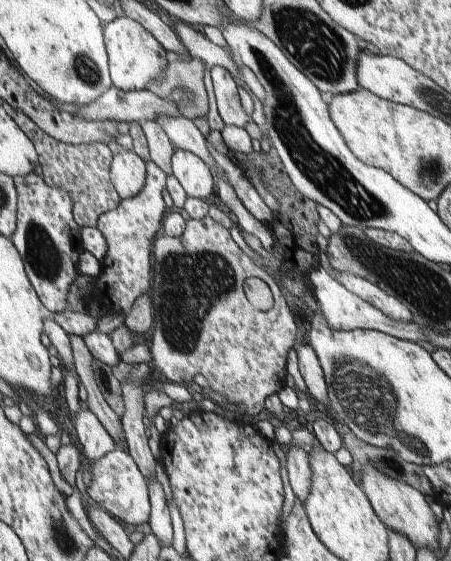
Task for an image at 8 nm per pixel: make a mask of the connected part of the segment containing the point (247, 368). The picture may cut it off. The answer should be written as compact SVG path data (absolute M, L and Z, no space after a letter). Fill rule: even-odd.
M211 216L190 219L184 233L178 237L161 235L156 239L154 270L152 270L153 325L146 342L153 361L148 364L160 369L169 382L187 385L196 375L204 375L209 386L232 403L246 405L244 415L253 417L264 409L266 397L279 393L286 385L286 357L296 343L296 321L294 315L274 281L272 273L260 269L230 237L229 229L217 223ZM258 277L270 287L274 306L268 311L257 310L244 294L244 281Z

